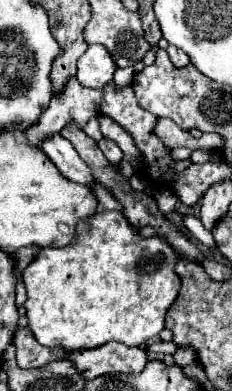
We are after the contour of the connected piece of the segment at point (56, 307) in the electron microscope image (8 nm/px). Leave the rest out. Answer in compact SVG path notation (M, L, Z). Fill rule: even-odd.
M98 209L96 215L76 225L76 235L68 245L44 247L22 271L22 281L28 293L24 303L28 327L40 345L64 347L66 351L94 349L108 341L140 347L148 339L158 337L164 329L164 315L178 295L180 279L174 273L176 259L180 259L180 255L164 239L146 239L132 231L122 213Z

